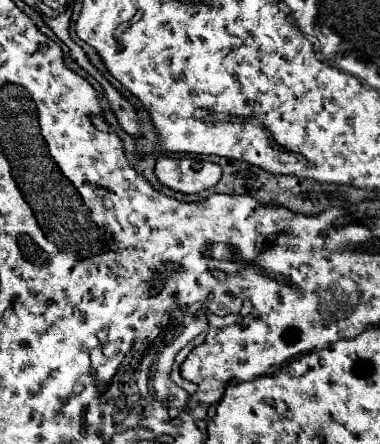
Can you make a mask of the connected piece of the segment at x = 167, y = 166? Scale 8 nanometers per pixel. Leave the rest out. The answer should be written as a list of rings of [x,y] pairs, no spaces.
[[[160,157],[156,161],[156,177],[162,185],[186,193],[186,195],[194,195],[200,191],[206,191],[210,187],[214,187],[220,181],[222,169],[216,163],[210,161],[194,161],[188,157]]]

